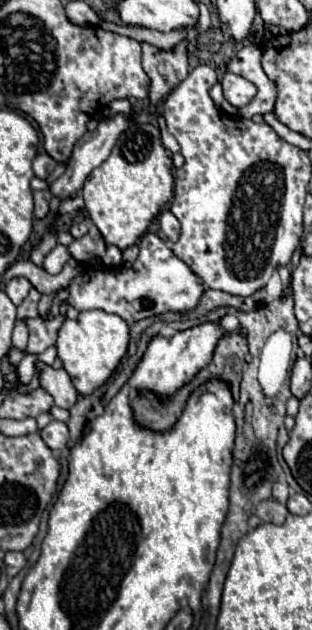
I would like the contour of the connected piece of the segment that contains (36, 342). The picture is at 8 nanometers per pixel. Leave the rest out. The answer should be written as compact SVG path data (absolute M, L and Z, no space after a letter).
M62 303L60 305L60 313L56 317L52 317L50 321L44 321L42 317L36 319L28 319L28 329L30 329L30 341L26 347L26 353L32 355L40 355L44 349L48 349L50 345L56 343L58 337L58 329L62 327L64 319L66 319L66 309L70 305Z

